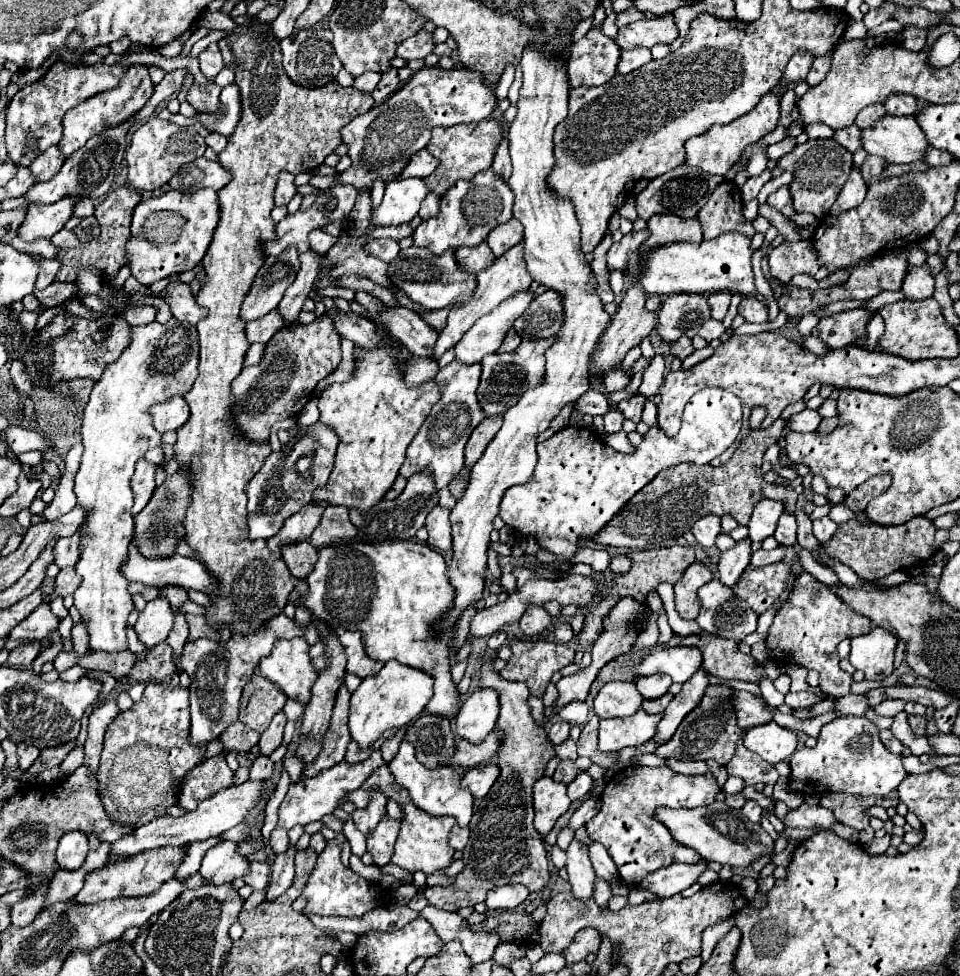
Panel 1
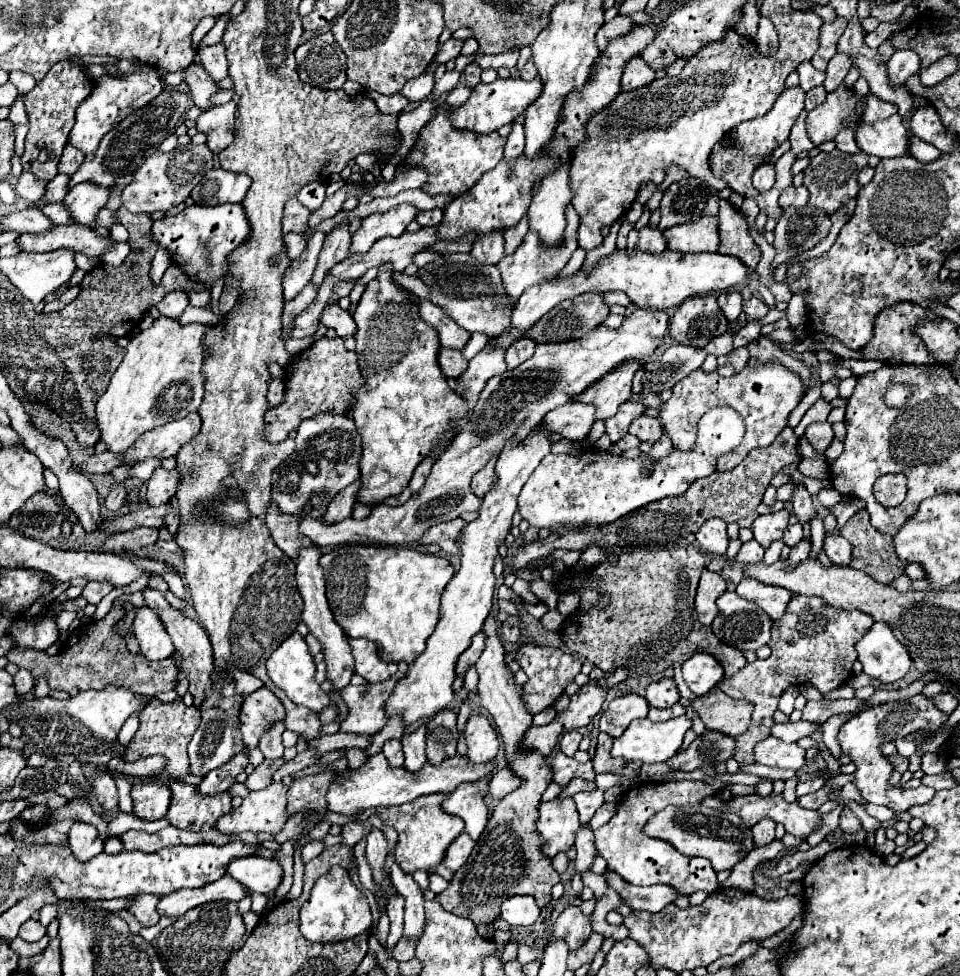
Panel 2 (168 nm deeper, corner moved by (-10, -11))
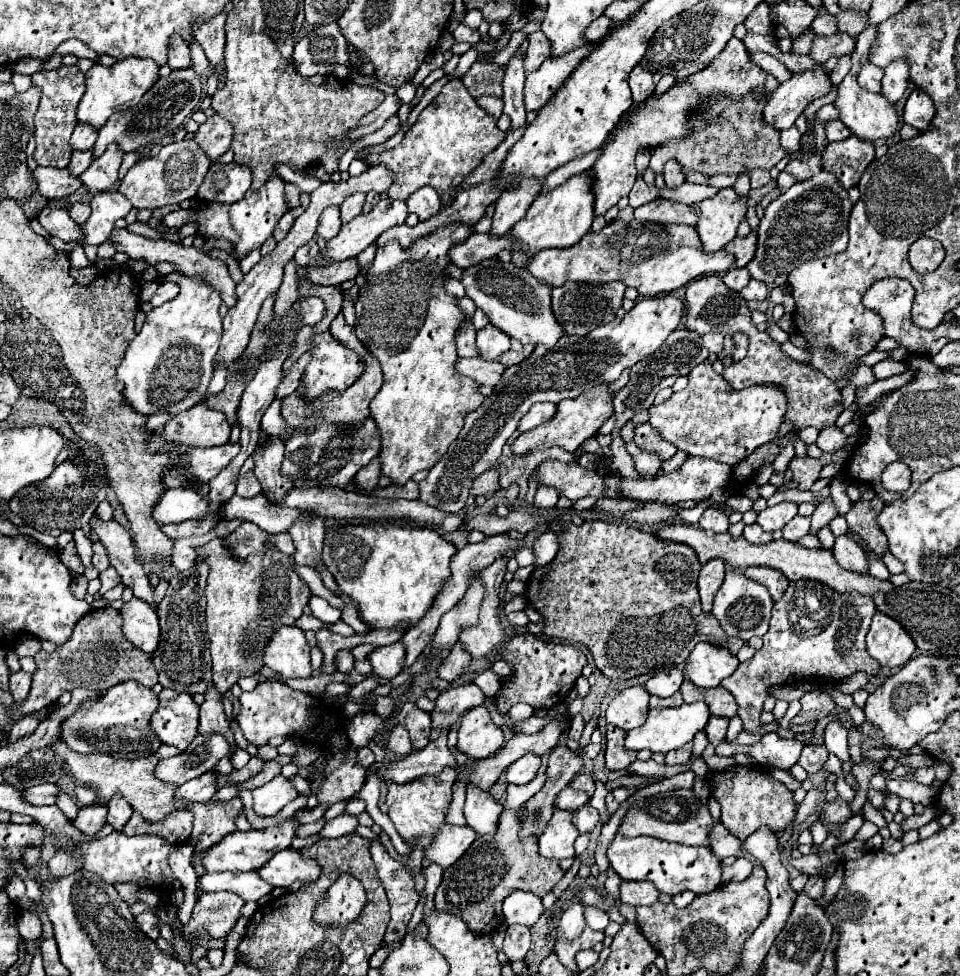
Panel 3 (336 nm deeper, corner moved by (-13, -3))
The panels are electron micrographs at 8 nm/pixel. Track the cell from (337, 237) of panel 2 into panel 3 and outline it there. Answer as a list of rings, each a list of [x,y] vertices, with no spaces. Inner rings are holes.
[[[358,192],[354,196],[348,196],[348,200],[340,206],[340,210],[342,210],[342,222],[346,224],[352,218],[356,218],[358,214],[362,214],[364,202],[366,202],[366,194],[362,194],[362,192]]]

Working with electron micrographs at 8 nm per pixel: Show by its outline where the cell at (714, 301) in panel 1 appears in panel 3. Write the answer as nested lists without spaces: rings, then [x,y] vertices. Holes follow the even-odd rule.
[[[730,268],[724,276],[724,284],[734,292],[740,292],[748,282],[750,282],[748,268]]]

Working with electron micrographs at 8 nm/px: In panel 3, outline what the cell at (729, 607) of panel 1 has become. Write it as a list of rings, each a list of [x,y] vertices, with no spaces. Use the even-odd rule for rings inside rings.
[[[728,570],[724,576],[724,584],[720,586],[716,600],[714,600],[714,608],[712,614],[718,618],[718,622],[722,624],[724,632],[728,636],[738,636],[744,642],[748,642],[752,636],[764,636],[768,630],[768,622],[770,622],[770,612],[772,612],[772,598],[766,590],[766,586],[746,578],[742,572],[738,570]]]

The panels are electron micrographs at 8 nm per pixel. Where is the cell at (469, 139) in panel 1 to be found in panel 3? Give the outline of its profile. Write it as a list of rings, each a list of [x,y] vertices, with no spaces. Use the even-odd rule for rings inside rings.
[[[450,80],[442,86],[438,98],[422,110],[416,124],[404,134],[396,148],[380,154],[372,152],[364,162],[370,166],[384,164],[394,174],[394,184],[388,190],[390,198],[406,200],[418,188],[430,186],[438,194],[442,192],[444,206],[450,206],[460,182],[474,172],[502,140],[504,132],[498,130],[496,120],[476,104],[460,80]]]

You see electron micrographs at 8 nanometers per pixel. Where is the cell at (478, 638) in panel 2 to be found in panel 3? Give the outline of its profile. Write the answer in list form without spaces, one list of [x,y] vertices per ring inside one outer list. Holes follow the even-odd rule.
[[[454,644],[450,654],[438,666],[438,678],[446,680],[446,682],[454,682],[468,668],[470,660],[472,660],[472,656],[462,648],[462,644]]]

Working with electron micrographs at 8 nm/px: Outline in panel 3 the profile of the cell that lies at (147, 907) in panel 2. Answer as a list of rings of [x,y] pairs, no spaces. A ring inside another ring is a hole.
[[[142,912],[140,916],[136,916],[136,924],[138,924],[138,928],[140,928],[146,936],[150,936],[150,940],[156,940],[156,938],[160,936],[156,914],[152,914],[152,912]]]

